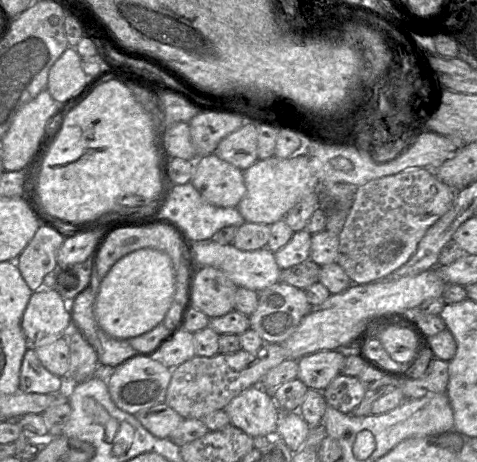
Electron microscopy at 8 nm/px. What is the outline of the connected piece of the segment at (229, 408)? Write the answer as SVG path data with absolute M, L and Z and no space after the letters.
M252 386L243 390L223 410L228 414L231 425L252 438L275 437L280 408L271 397L271 392L261 386Z

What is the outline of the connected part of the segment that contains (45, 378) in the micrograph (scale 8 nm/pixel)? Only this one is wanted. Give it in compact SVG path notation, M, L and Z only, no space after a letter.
M29 346L21 364L19 391L48 394L62 392L66 387L65 378L49 372L38 359L34 346Z

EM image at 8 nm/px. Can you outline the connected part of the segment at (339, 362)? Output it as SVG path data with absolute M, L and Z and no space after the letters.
M336 350L318 351L298 360L298 374L308 388L323 392L344 366L345 356Z

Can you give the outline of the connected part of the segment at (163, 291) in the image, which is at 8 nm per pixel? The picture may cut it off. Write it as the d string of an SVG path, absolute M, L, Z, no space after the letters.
M141 248L121 257L101 280L94 303L99 327L118 339L146 333L161 323L174 295L175 272L170 257L154 248Z

